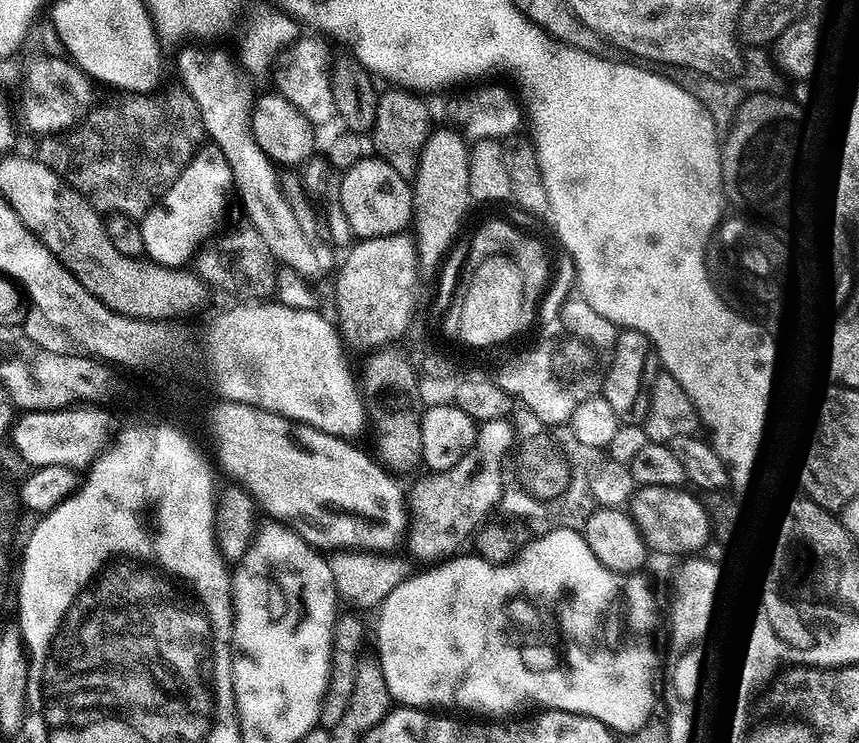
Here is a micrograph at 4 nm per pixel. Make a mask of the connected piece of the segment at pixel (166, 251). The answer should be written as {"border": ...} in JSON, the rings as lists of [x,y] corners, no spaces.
{"border":[[[211,142],[203,143],[195,155],[192,156],[191,162],[188,163],[182,172],[169,184],[161,195],[162,204],[153,203],[144,212],[139,221],[138,236],[142,238],[142,244],[147,259],[155,264],[166,265],[168,268],[183,267],[195,257],[196,253],[207,243],[214,235],[226,214],[228,198],[230,192],[234,190],[234,170],[231,161],[225,158],[221,148]]]}

